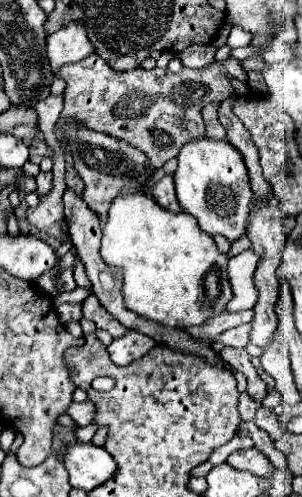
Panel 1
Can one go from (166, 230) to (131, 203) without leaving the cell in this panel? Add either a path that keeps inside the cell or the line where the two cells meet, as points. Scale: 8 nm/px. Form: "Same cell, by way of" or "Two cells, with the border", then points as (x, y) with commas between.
Same cell, by way of (147, 217)

